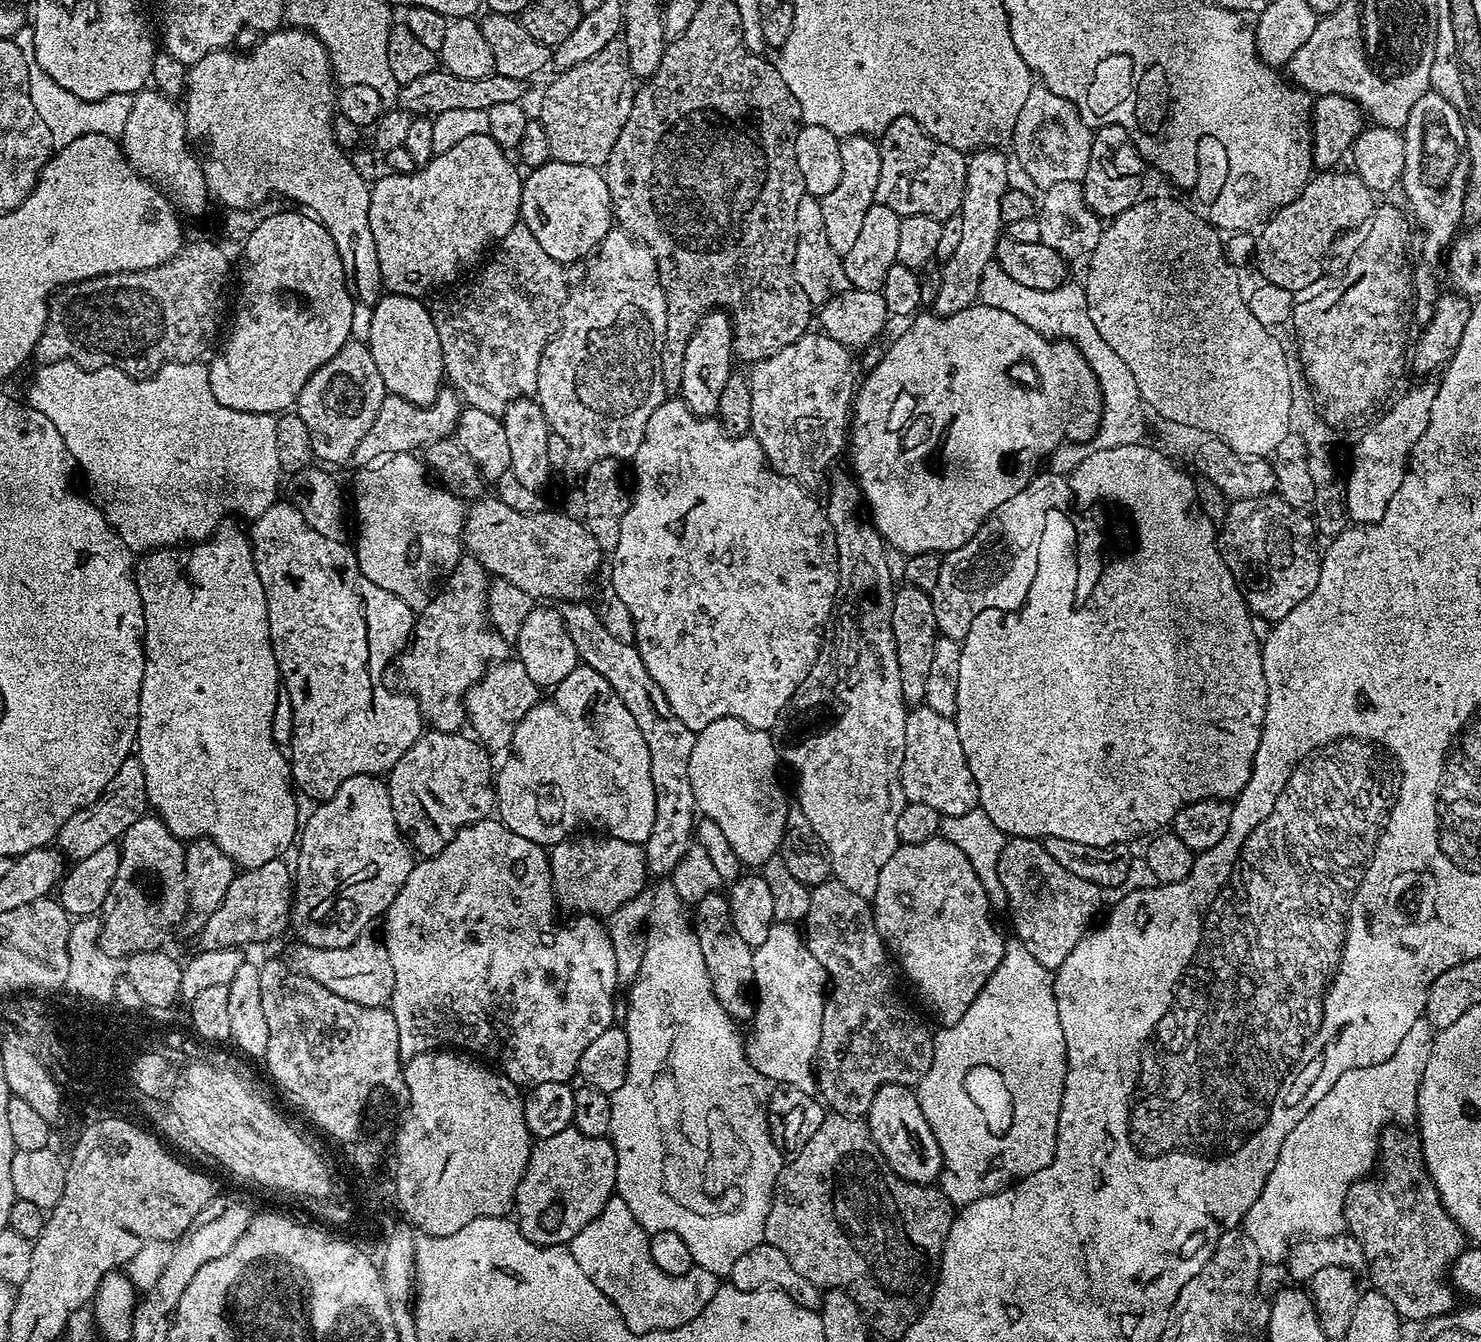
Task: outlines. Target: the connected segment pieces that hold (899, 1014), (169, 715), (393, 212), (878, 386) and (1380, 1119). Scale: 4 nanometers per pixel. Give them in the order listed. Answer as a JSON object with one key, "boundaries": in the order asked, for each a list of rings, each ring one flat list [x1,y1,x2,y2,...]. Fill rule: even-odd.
{"boundaries":[[[835,878,815,885,811,893,810,910,802,921,806,929,806,943,810,954,818,958,830,981,830,991,824,1001,822,1014,820,1050,814,1064,818,1096,831,1111,863,1117,874,1102,874,1094,882,1086,915,1086,922,1078,926,1078,926,1070,930,1070,936,1049,934,1032,924,1025,923,1018,900,997,900,992,892,981,892,968,888,965,890,953,878,934,871,903,854,894,854,890]],[[225,522,214,535,181,550,179,547,158,548,139,557,134,568,140,599,144,601,144,677,140,691,140,721,136,731,135,751,146,774,148,803,163,824,180,839,191,842,198,839,214,841,233,864,247,870,283,857,284,851,295,841,295,798,297,793,290,779,290,760,280,753,272,737,272,719,276,716,276,699,282,696,280,671,274,658,272,639,268,629,266,590,256,573,252,561,252,541,249,533,239,528,239,523]],[[475,134,463,139,453,149,433,156,429,164,408,176,384,174,377,184,371,185,370,230,376,236,380,279,389,293,427,297,427,292,435,284,450,279,460,264,470,263,483,248,491,249,504,239,504,235,521,219,522,176,516,173,517,165,512,165,508,156,509,153,488,135]],[[979,302,949,316,938,316,928,312,921,311,911,321,912,328,906,329,889,346,888,352,886,348,879,364,867,373,868,381,859,385,850,413,850,468,863,493,863,503,885,545,889,549,897,548,898,551,904,552,905,557,927,552,943,554,961,548,963,544,970,542,970,538,974,538,977,530,988,521,991,512,998,510,998,506,1002,506,1006,498,1014,498,1018,490,1025,488,1038,475,1042,468,1040,463,1043,460,1045,463,1051,457,1054,449,1060,447,1065,437,1072,442,1088,442,1100,429,1102,394,1098,378,1071,340,1057,339,1053,342,1049,337,1030,330,1026,322,1018,322,1014,314,1006,314,1006,310,994,310,994,306,986,306]],[[1427,1018,1414,1022,1386,1062,1346,1070,1330,1086,1326,1098,1290,1130,1286,1142,1282,1142,1278,1162,1274,1162,1274,1170,1270,1170,1270,1178,1258,1194,1258,1202,1250,1206,1242,1221,1242,1230,1254,1242,1263,1263,1281,1263,1293,1238,1338,1236,1345,1231,1344,1199,1352,1184,1375,1169,1380,1133,1389,1126,1417,1123,1418,1086,1433,1039,1434,1029]]]}

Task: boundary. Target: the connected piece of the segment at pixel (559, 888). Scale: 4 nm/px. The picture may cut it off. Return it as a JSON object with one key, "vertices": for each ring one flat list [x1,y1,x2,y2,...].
{"vertices":[[576,834,566,840,551,845,548,852,548,865,552,871,552,890,556,903,561,909,575,914,587,914,597,918,608,918,616,908,643,893,644,883,650,880,648,864,644,860,644,849,639,844,622,842,613,836,603,834]]}

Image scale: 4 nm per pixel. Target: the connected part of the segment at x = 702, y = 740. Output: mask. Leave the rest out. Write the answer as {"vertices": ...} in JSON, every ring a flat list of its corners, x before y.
{"vertices":[[727,716,710,722,710,726,696,733,694,750,690,750,690,786,694,790,697,809,707,819,718,822,744,866,763,866,773,859,781,851,788,827,790,805,776,781,776,748,768,736,771,735,763,728,751,728,746,722]]}

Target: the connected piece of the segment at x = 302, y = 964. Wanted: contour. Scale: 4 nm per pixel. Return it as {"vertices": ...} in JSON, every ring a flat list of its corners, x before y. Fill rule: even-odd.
{"vertices":[[361,935,360,939,345,948,315,948,297,943,291,963,300,975,309,976,314,982,326,986,326,990,338,994,338,998,346,998,346,1002,358,1002,371,1008,387,1005,394,990,394,966,390,964,386,946,377,937,375,940,368,935]]}

